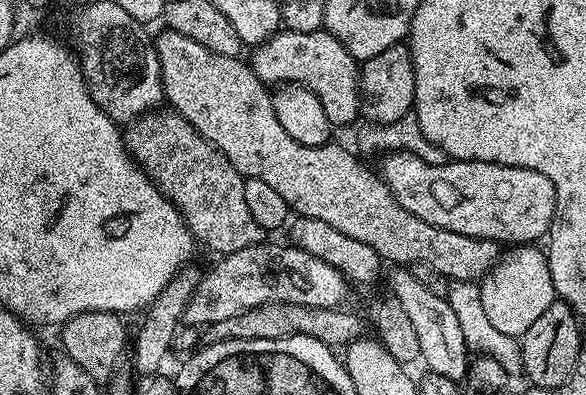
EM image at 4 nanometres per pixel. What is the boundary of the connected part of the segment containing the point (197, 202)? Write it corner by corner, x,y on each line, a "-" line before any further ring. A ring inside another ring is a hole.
165,110
144,115
125,128
126,150
134,162
162,190
164,197
172,201
186,222
186,228
201,246
203,243
218,251
219,256
224,256
263,242
262,227
252,221
252,213
248,213
244,201
246,179
235,169
232,161
224,157
220,148
196,133
196,129
192,129
192,125
188,125
177,111

